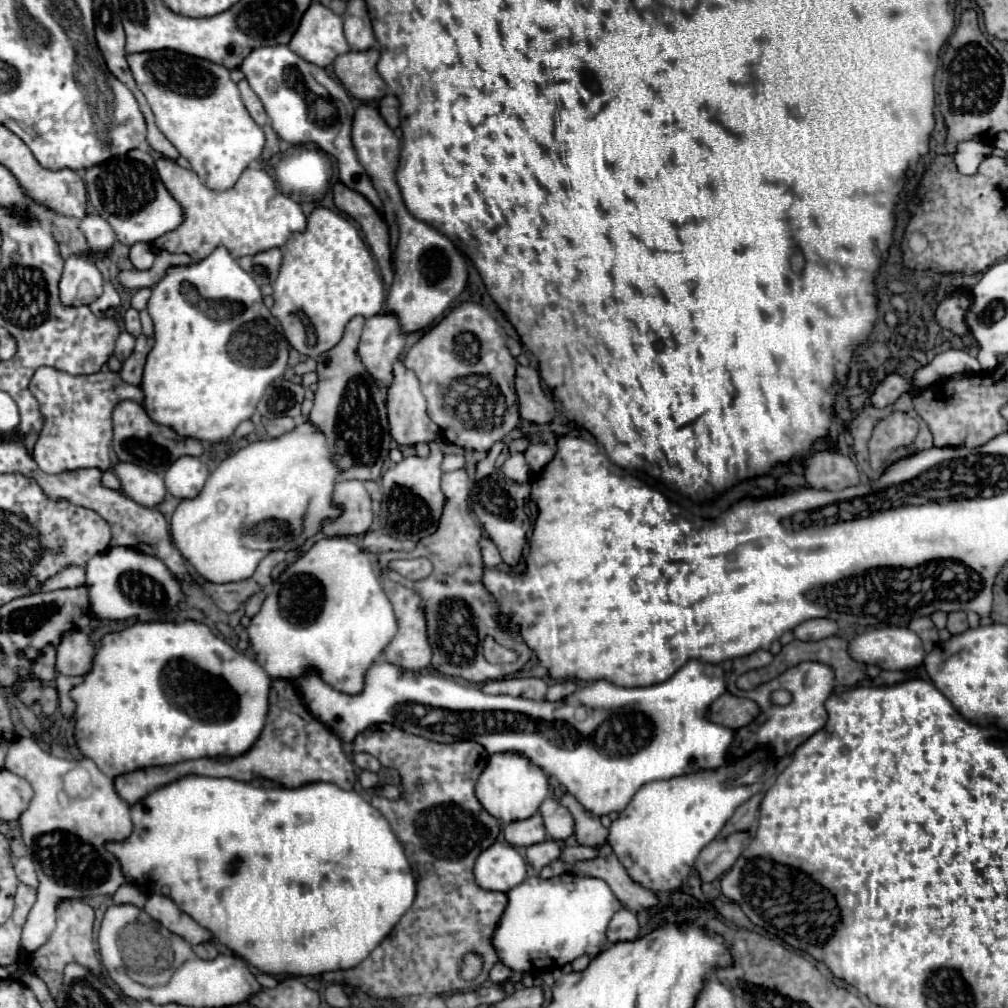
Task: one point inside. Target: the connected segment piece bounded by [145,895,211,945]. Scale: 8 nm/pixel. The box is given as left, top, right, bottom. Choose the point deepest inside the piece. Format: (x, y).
(163, 910)

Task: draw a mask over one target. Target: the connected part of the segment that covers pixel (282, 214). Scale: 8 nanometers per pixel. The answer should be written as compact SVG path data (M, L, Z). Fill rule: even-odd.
M161 157L157 171L169 193L181 203L185 221L171 233L159 237L153 247L169 253L187 253L193 261L205 259L215 247L223 245L233 257L257 255L273 247L283 247L289 233L305 231L307 217L297 201L277 191L275 181L263 169L245 169L235 187L227 191L207 189L195 171L179 167L175 161ZM273 193L273 197L271 197Z

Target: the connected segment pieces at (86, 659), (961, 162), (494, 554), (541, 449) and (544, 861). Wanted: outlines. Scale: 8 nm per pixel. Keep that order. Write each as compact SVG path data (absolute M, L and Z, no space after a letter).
M69 631L57 647L57 671L63 675L85 675L91 669L95 649L85 633Z
M961 141L961 145L957 145L955 153L951 155L957 171L963 175L973 175L981 163L981 159L985 159L987 155L991 155L993 149L987 143L979 143L979 141Z
M483 537L479 545L481 545L481 551L483 551L483 565L489 567L489 569L491 569L491 567L497 567L497 565L501 563L501 555L499 555L495 543L493 543L491 539Z
M531 443L523 455L531 467L533 477L537 477L545 469L545 465L549 465L549 461L555 457L555 449L545 443Z
M543 841L543 843L527 847L527 861L537 871L541 871L545 865L549 865L551 861L559 857L561 857L561 847L557 841Z

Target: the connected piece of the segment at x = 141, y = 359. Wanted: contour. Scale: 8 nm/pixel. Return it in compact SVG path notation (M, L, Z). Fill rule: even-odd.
M139 335L139 337L137 337L135 351L131 353L131 357L127 357L127 359L121 363L121 369L119 369L121 379L127 381L127 383L131 383L131 385L141 385L147 355L149 355L147 339L145 339L145 335Z

